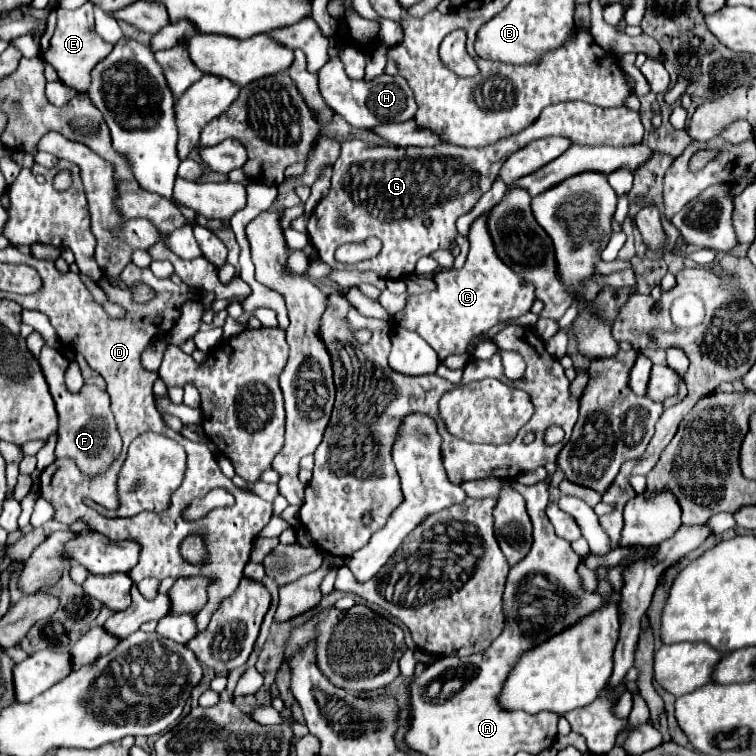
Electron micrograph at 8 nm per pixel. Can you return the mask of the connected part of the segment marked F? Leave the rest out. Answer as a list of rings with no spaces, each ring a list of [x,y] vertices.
[[[48,345],[42,347],[40,367],[42,367],[44,379],[50,387],[52,399],[56,403],[58,417],[60,417],[56,457],[72,459],[78,465],[78,469],[88,477],[106,473],[122,451],[122,439],[120,439],[120,433],[116,429],[116,423],[114,423],[114,417],[110,411],[108,393],[100,391],[96,385],[84,385],[78,393],[70,393],[64,383],[64,371],[68,367],[68,359],[64,357],[64,353],[60,353],[58,349],[52,349]]]

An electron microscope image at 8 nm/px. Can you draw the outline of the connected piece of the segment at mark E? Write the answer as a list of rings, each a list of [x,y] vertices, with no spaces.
[[[86,1],[76,11],[66,11],[62,7],[56,7],[50,13],[50,29],[42,37],[42,59],[44,59],[44,63],[52,65],[56,69],[60,81],[64,85],[76,89],[78,93],[88,91],[90,81],[92,81],[90,79],[92,69],[104,57],[108,57],[108,53],[112,51],[110,43],[106,43],[98,33],[90,31],[92,25],[94,25],[94,5],[90,1]]]

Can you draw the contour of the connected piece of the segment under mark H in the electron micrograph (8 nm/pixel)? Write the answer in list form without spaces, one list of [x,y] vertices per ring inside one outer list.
[[[340,57],[330,59],[320,71],[318,71],[318,87],[320,93],[326,101],[328,107],[332,107],[336,113],[340,113],[350,125],[358,127],[358,129],[370,129],[374,125],[380,123],[388,123],[388,121],[408,121],[414,117],[416,113],[416,101],[414,95],[408,87],[408,83],[404,81],[404,77],[396,75],[380,75],[374,81],[350,81],[348,75],[344,73],[344,65],[340,61]]]

